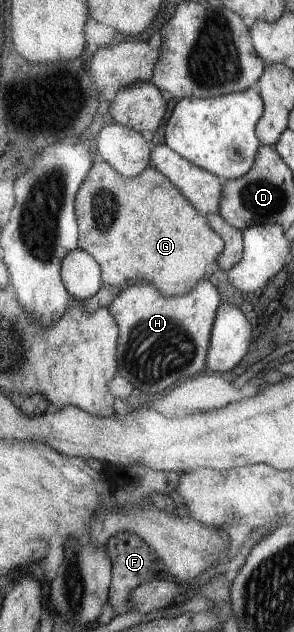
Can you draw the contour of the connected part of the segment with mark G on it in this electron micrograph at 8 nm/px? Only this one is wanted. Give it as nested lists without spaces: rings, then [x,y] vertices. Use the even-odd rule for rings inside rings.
[[[94,161],[86,176],[82,179],[79,190],[75,192],[75,219],[78,221],[78,249],[87,252],[95,258],[101,270],[102,285],[118,287],[120,290],[134,285],[134,282],[148,282],[148,284],[156,286],[156,290],[165,297],[186,295],[203,278],[206,264],[215,262],[225,246],[223,237],[215,230],[210,230],[211,225],[206,224],[204,216],[200,216],[187,197],[168,180],[167,176],[158,172],[153,166],[145,168],[144,172],[139,172],[134,178],[125,178],[120,173],[117,173],[107,162]]]

